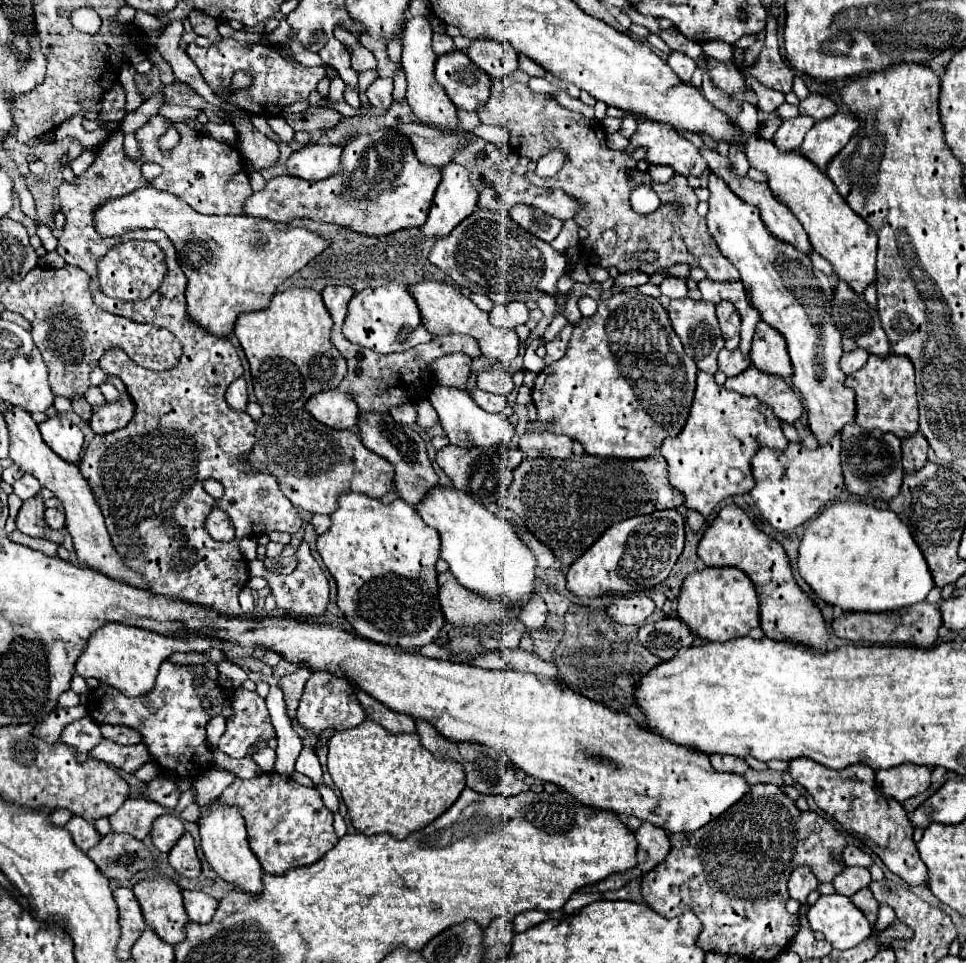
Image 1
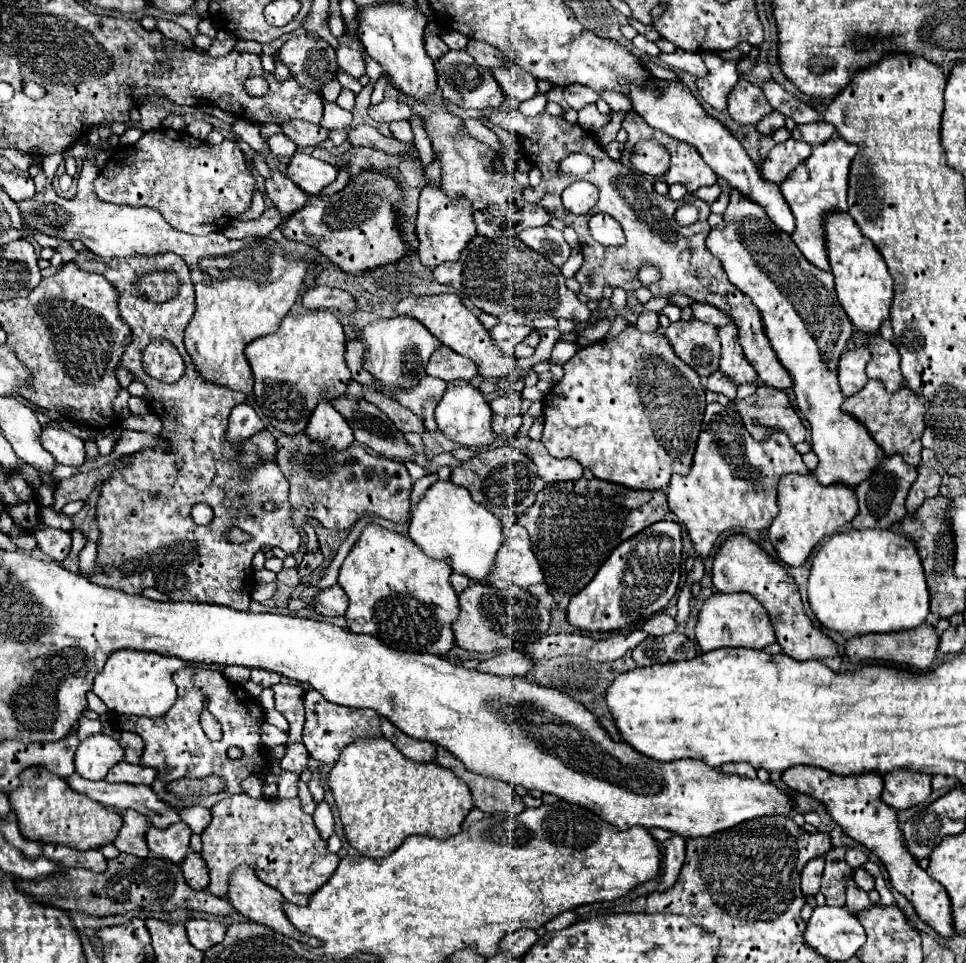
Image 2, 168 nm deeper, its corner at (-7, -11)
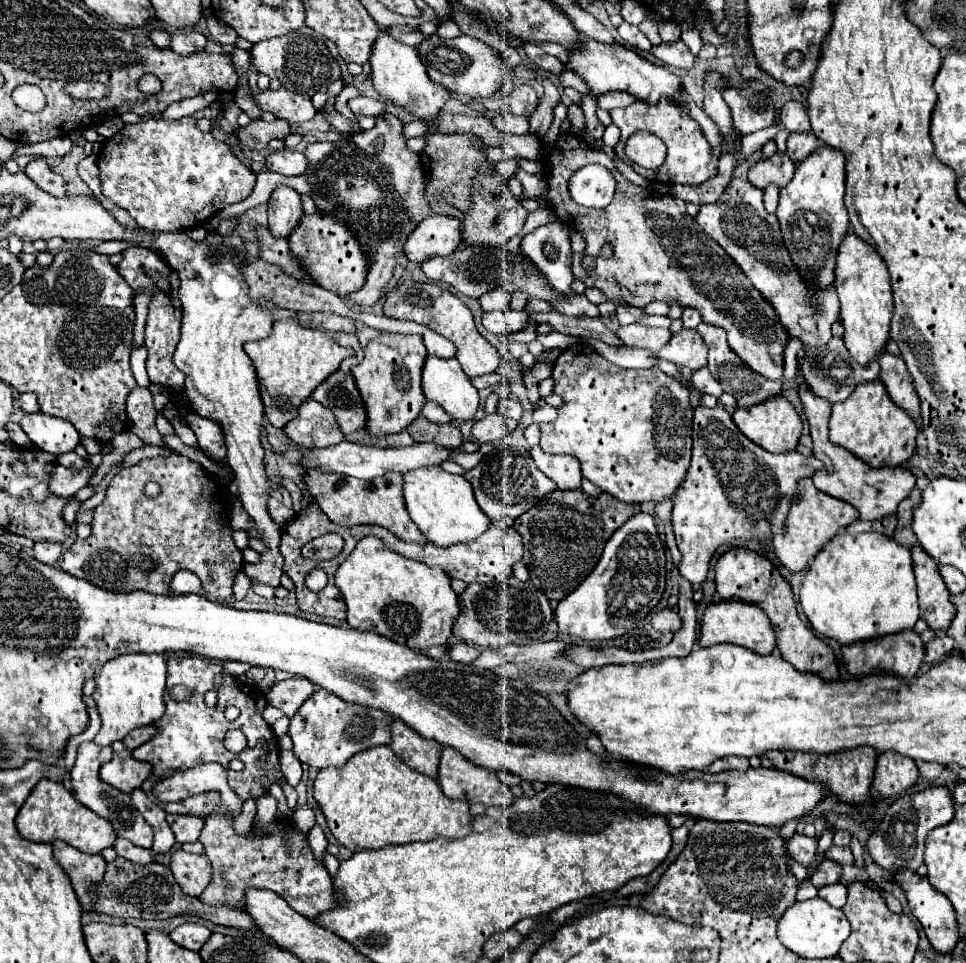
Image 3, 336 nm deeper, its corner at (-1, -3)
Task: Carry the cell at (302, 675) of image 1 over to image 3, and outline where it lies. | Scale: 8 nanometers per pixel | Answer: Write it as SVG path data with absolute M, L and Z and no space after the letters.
M282 751L280 753L280 769L286 775L286 781L290 785L298 785L300 777L302 777L302 763L298 761L298 757L294 755L294 751Z

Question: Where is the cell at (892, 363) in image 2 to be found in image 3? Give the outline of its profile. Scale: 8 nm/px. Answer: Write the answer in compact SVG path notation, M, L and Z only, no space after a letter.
M882 351L878 355L880 363L880 381L884 383L890 399L910 413L912 419L920 425L920 411L918 411L918 395L914 395L914 387L910 383L910 375L906 371L904 359L890 355L888 351Z

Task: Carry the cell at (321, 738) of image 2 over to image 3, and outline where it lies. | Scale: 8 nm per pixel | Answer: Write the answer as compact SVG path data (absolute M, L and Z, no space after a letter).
M316 689L300 707L300 711L290 719L290 737L294 743L296 757L316 769L324 769L330 765L344 765L354 753L364 751L374 745L390 743L390 723L394 719L380 711L354 703L346 703L332 695L330 691Z

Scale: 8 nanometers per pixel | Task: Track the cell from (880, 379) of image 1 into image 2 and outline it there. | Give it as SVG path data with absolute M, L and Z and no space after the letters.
M868 379L868 383L860 393L846 399L844 413L858 419L886 455L902 455L902 459L906 459L908 465L914 467L920 465L920 451L922 451L920 437L926 427L924 405L916 393L908 391L908 387L902 387L896 393L888 393L878 379Z

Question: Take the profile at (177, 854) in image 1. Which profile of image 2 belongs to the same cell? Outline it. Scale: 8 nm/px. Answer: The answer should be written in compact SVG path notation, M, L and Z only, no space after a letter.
M188 853L186 859L182 861L182 873L186 883L194 889L194 891L202 891L208 887L208 867L202 859L200 853Z

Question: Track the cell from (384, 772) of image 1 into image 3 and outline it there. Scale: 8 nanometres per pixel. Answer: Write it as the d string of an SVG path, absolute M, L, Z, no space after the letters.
M388 745L370 747L350 757L342 767L326 767L318 771L314 779L314 797L324 811L332 835L354 853L362 849L382 849L392 843L400 845L412 841L430 841L438 835L460 839L470 833L472 815L468 811L468 801L446 797L436 779L410 769Z

